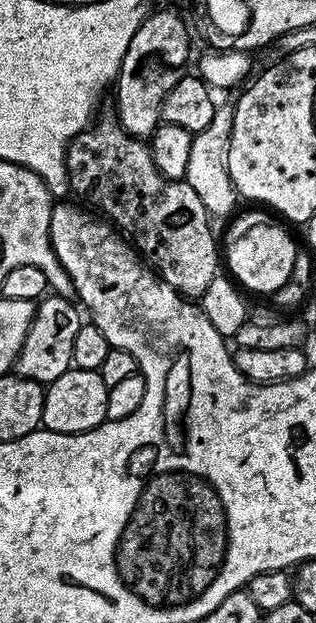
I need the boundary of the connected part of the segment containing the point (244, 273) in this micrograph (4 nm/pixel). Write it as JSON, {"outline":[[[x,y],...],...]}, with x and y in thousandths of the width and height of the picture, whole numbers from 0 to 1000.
{"outline":[[[839,337],[801,339],[813,340],[734,348],[737,361],[715,369],[712,385],[706,379],[706,417],[725,422],[722,441],[766,464],[861,472],[902,457],[908,446],[921,446],[946,393],[927,387],[924,376],[899,366],[905,361],[886,352]]]}

